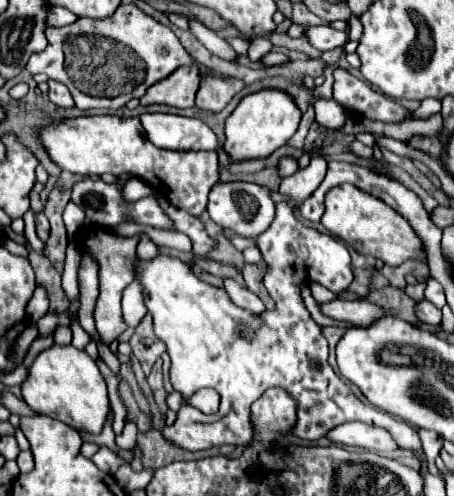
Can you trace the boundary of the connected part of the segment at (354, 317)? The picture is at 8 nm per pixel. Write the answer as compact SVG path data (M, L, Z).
M334 299L334 301L328 301L328 303L320 303L320 311L326 317L338 319L342 323L352 323L356 327L366 327L374 319L378 319L378 317L384 315L380 307L376 307L372 303L366 303L362 299L358 299L358 301Z

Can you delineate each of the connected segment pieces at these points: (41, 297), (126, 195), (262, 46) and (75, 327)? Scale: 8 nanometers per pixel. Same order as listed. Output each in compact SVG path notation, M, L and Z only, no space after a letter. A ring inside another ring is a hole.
M36 285L36 291L26 307L26 313L28 313L28 319L32 319L34 323L38 319L42 319L46 313L48 313L48 307L50 307L50 301L48 301L48 291L44 285Z
M132 177L130 181L126 181L124 185L122 185L122 199L126 201L126 203L134 203L134 201L138 201L138 199L142 199L142 197L148 197L148 195L152 195L152 187L146 183L146 181L142 181L142 179L138 179L138 177Z
M257 38L251 41L250 47L247 52L248 58L252 62L259 61L265 54L272 50L273 45L271 42L264 38Z
M72 319L72 323L70 323L70 329L72 329L72 345L76 347L76 349L84 349L86 347L86 343L90 341L90 335L80 327L80 321L78 319Z

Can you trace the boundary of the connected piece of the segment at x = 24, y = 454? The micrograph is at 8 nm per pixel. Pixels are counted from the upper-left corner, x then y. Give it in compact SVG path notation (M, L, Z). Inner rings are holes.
M20 451L16 461L18 461L18 467L20 467L20 473L28 473L28 471L34 469L34 459L32 459L30 451Z

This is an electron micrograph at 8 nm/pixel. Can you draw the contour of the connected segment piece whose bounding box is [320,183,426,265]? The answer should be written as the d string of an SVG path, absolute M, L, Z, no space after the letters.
M348 183L340 185L340 187L334 187L332 191L328 191L326 195L326 211L320 219L320 223L338 239L342 239L344 243L348 243L350 247L354 247L358 253L362 255L368 255L372 253L374 257L382 259L386 265L400 265L408 259L420 259L420 261L426 261L424 259L424 251L422 251L422 243L418 239L418 235L414 233L414 229L406 223L404 217L400 217L394 209L390 209L384 201L376 199L374 195L368 195L364 191L360 191L358 187L352 187Z

